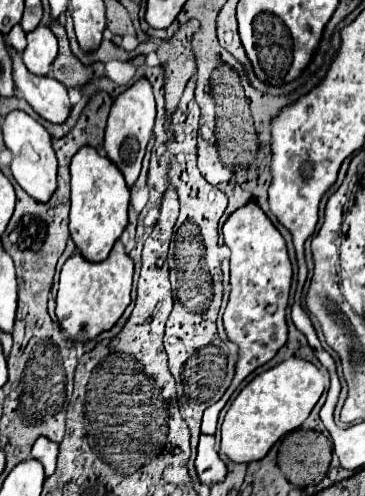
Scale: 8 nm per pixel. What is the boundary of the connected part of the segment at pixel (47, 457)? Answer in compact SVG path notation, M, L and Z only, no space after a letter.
M40 436L40 438L36 440L36 444L32 446L32 458L38 460L38 462L44 466L44 470L46 470L46 478L48 478L48 476L52 476L54 470L56 470L58 446L56 446L54 442L50 442L48 438Z

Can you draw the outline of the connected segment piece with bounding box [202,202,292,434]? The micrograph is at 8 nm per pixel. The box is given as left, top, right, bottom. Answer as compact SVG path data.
M246 204L238 208L222 228L224 242L230 248L230 300L224 310L224 326L228 338L238 346L238 360L236 360L236 374L226 390L226 394L204 412L202 418L202 432L214 434L218 414L238 388L238 384L254 372L258 366L266 364L274 354L286 344L288 326L286 326L286 306L290 296L290 282L292 282L292 266L288 260L286 244L280 232L274 228L270 218L254 204Z

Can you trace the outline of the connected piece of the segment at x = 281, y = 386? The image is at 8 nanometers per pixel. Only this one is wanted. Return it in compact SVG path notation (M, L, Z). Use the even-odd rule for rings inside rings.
M290 358L252 378L228 408L220 426L220 450L236 464L262 460L288 432L302 426L324 392L322 372L308 360Z

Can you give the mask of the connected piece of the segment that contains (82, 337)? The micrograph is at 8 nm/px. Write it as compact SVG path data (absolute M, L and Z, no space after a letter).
M118 240L104 262L86 262L80 254L66 260L60 272L60 286L56 296L56 322L68 342L96 340L98 334L110 330L130 304L132 292L132 258L124 252Z

